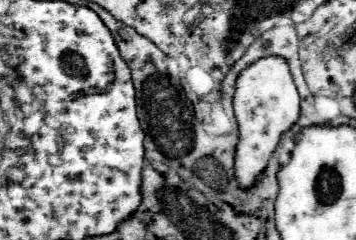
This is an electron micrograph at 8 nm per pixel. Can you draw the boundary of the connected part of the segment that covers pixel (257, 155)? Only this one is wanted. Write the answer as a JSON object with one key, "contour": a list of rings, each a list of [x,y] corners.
{"contour":[[[262,58],[250,64],[238,76],[234,112],[240,126],[240,142],[236,148],[236,180],[242,188],[248,188],[266,168],[282,132],[286,132],[300,114],[300,96],[284,58]]]}

